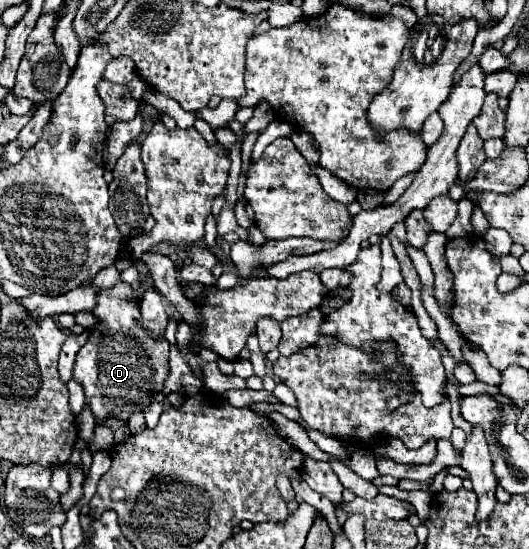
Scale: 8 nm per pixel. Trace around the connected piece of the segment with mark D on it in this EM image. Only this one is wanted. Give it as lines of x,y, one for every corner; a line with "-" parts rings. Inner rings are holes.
118,283
112,289
104,289
98,295
98,305
94,315
100,317
88,341
82,345
74,365
74,379
84,387
86,401
98,423
108,417
128,419
136,409
142,411
150,405
152,397
162,397
160,391
168,377
168,353
170,345
166,339
152,339
146,329
142,329
136,319
140,317
140,307
128,301
132,287
128,283
-
130,399
138,399
138,405

